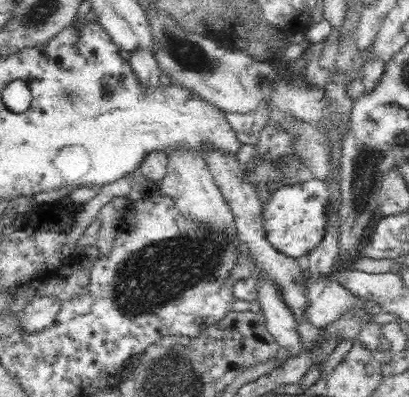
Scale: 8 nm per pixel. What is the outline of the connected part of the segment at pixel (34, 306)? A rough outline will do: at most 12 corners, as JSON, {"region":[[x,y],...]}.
{"region":[[32,296],[17,314],[28,332],[54,322],[62,300]]}

